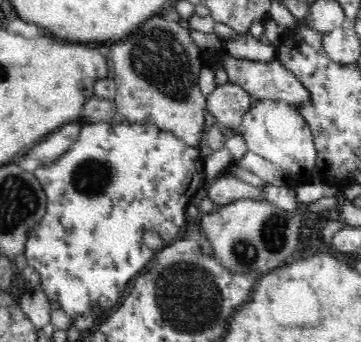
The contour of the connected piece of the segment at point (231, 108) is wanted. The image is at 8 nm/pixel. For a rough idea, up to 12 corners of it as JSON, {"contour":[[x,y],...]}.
{"contour":[[227,82],[207,98],[216,123],[238,133],[254,99]]}

